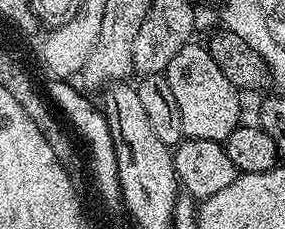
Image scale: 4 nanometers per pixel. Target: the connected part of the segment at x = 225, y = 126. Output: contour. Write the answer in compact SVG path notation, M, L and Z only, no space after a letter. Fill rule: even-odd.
M190 44L179 48L171 64L165 69L165 79L179 104L179 121L183 124L185 137L195 140L215 140L224 144L227 136L242 125L239 89L223 76L222 69L209 55L204 45Z

